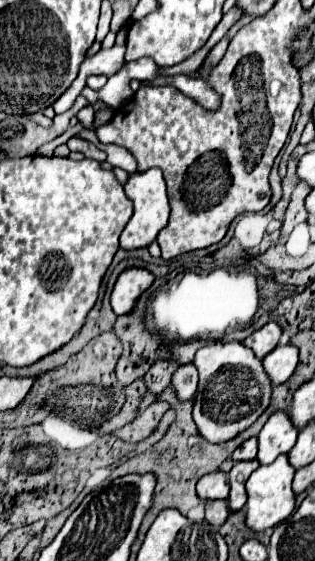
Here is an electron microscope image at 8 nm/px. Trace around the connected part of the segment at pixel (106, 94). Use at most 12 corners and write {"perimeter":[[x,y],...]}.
{"perimeter":[[124,72],[108,78],[100,92],[82,90],[90,104],[104,100],[112,108],[132,98],[130,78]]}

